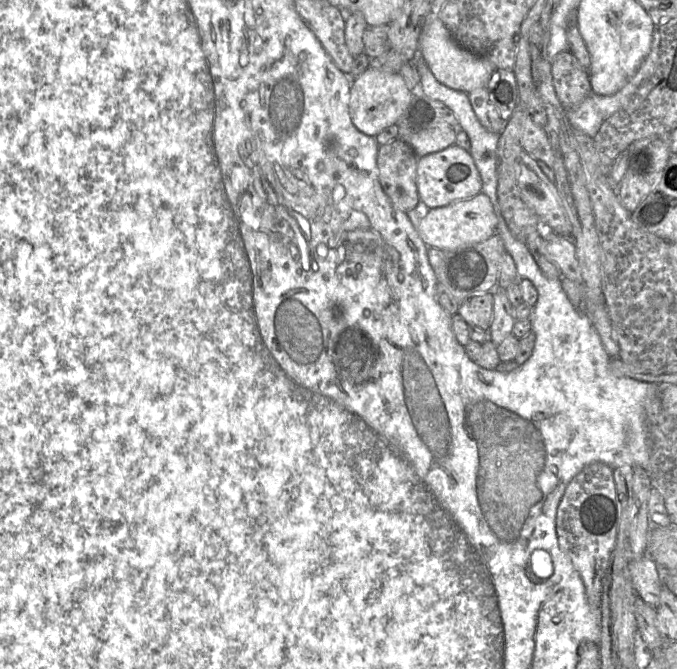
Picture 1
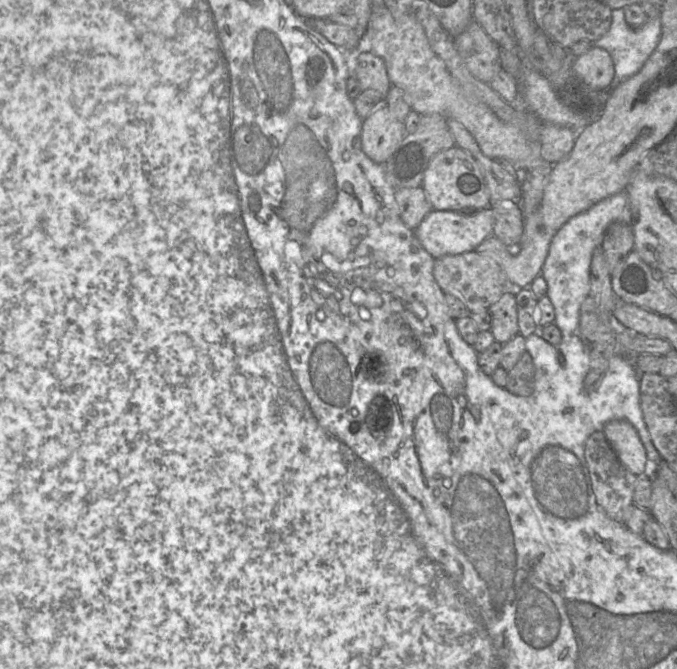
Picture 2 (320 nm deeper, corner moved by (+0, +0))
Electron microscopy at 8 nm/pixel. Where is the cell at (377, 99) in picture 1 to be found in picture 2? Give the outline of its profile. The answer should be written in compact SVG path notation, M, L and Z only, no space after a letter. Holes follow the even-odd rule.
M385 102L362 120L362 150L376 163L384 164L405 135L404 124L389 112Z

